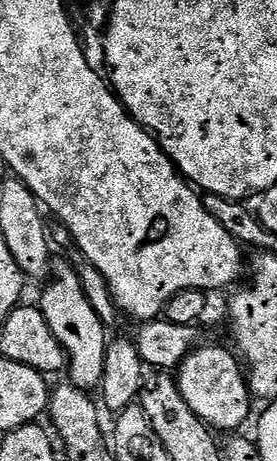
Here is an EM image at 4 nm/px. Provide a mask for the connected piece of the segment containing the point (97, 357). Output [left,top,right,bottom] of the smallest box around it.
[40,266,108,393]

